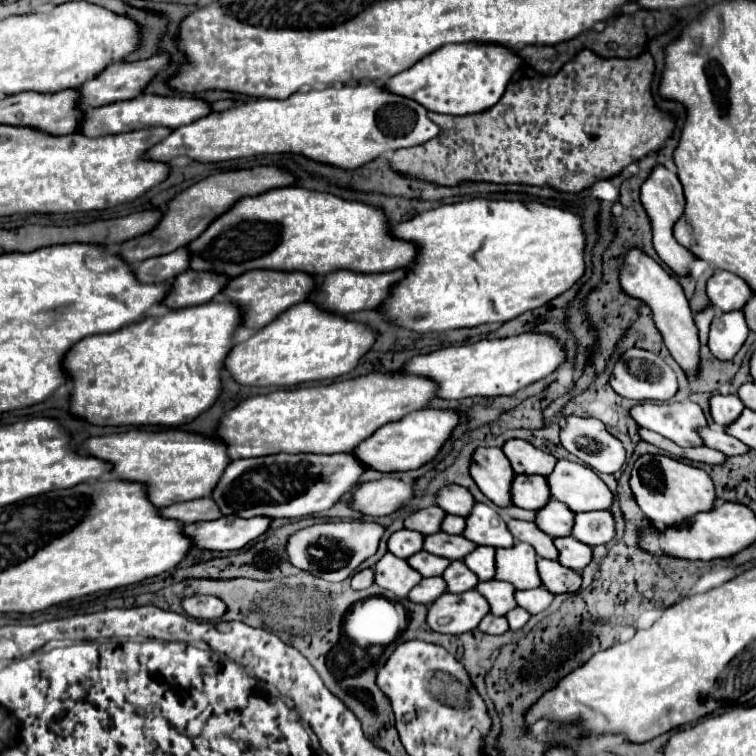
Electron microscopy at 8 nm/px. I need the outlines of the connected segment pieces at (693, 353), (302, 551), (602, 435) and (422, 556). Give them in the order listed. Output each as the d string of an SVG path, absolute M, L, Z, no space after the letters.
M630 247L624 255L624 263L620 265L620 287L626 295L642 301L652 309L652 319L656 329L660 331L664 345L668 347L674 361L686 371L696 373L698 371L698 331L694 325L692 311L688 307L688 299L684 297L684 289L678 283L676 277L668 275L652 257L648 257L638 247Z
M328 521L296 531L286 541L286 559L294 567L312 573L314 577L324 577L324 581L336 583L350 577L362 561L372 557L378 549L378 541L384 527L368 521Z
M566 417L566 425L560 429L560 443L596 473L616 473L626 461L622 443L606 431L602 421L592 417Z
M418 551L408 559L408 565L412 569L416 569L422 577L436 577L436 575L444 573L444 569L450 565L450 561L444 557L430 555L426 551Z

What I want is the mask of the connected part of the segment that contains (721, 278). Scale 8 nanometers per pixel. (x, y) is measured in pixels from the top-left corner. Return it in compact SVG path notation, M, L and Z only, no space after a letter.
M714 271L706 283L706 295L716 309L736 311L746 305L746 301L752 297L752 291L738 275L728 271Z

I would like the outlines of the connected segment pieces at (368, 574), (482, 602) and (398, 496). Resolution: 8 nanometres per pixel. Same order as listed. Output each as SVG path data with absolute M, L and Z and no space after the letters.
M362 569L352 577L352 587L354 589L366 589L374 583L374 571L372 569Z
M470 589L462 595L442 593L430 607L428 607L428 625L438 633L460 635L478 627L480 619L490 611L486 599L476 589Z
M382 477L380 481L362 483L348 499L348 507L360 515L382 517L398 511L412 499L412 483Z

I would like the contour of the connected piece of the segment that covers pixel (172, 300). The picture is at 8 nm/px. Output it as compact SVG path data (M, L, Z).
M192 269L184 271L170 283L170 297L162 301L168 309L182 309L190 305L200 305L212 301L228 283L228 277L216 273L196 273Z

